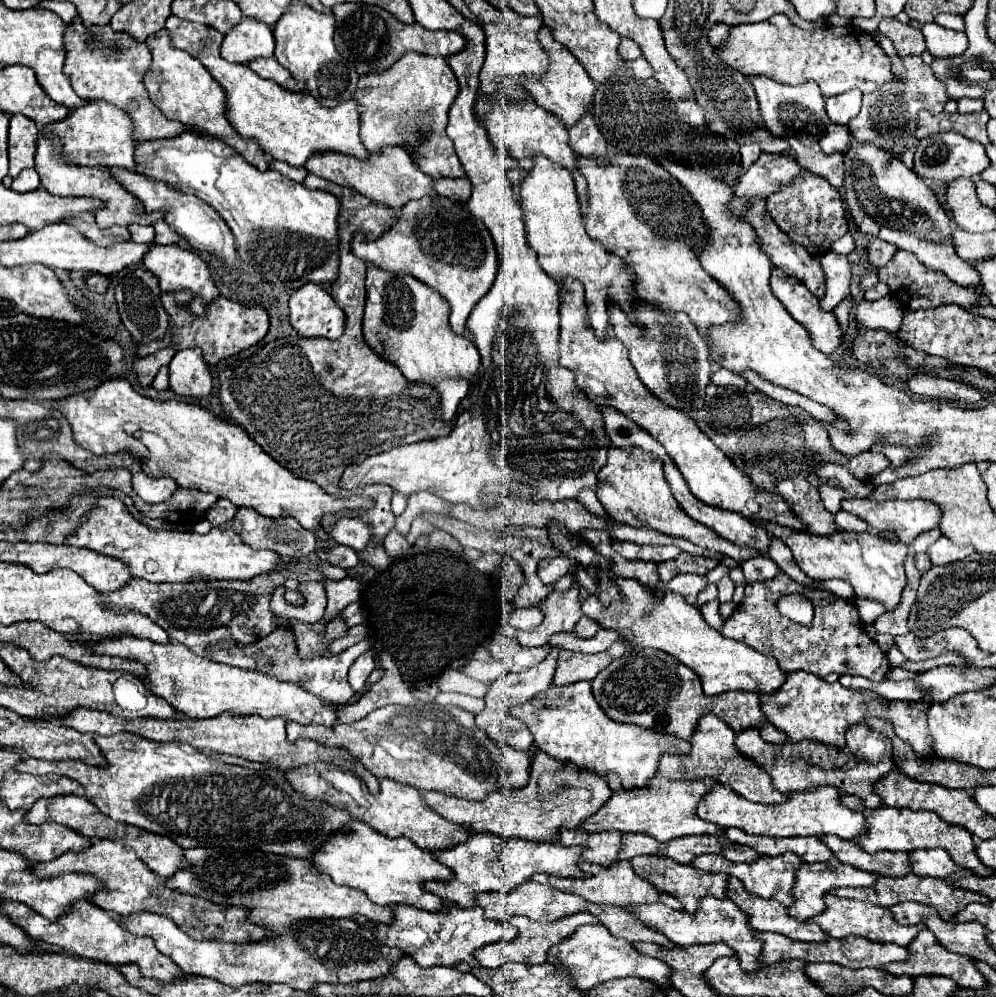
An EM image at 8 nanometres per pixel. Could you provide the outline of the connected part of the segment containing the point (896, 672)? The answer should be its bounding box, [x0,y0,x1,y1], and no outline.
[887,667,919,681]

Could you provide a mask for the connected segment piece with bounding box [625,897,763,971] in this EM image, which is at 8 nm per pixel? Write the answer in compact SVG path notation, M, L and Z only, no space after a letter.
M705 897L701 899L701 903L697 903L697 913L689 915L683 911L673 911L667 905L661 903L653 903L653 905L625 905L625 909L629 909L633 915L637 915L641 919L641 923L647 923L647 927L651 927L653 931L661 931L661 935L667 935L669 941L673 941L675 945L697 945L697 943L727 943L739 963L741 969L745 971L757 971L757 967L761 967L757 963L757 957L761 953L761 941L755 939L755 931L749 929L747 925L747 915L743 911L739 911L733 901L729 899L713 899L713 897Z

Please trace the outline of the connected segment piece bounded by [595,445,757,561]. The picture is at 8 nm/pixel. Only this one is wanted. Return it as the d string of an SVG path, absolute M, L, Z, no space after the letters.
M615 445L607 447L607 465L599 471L599 483L595 493L605 513L611 515L611 519L617 523L633 525L633 527L651 527L665 535L683 537L699 547L723 553L725 557L739 559L739 561L747 561L753 555L757 555L757 551L753 551L751 547L725 543L725 539L721 539L719 535L713 535L709 527L689 519L689 515L685 515L681 507L677 507L677 501L673 499L673 493L669 491L669 483L663 475L661 459L657 459L657 455L649 455L649 451L647 453L641 451L639 447L623 447L623 449Z

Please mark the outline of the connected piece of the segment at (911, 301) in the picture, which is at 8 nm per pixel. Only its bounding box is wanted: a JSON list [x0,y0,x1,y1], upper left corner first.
[879,249,979,311]

